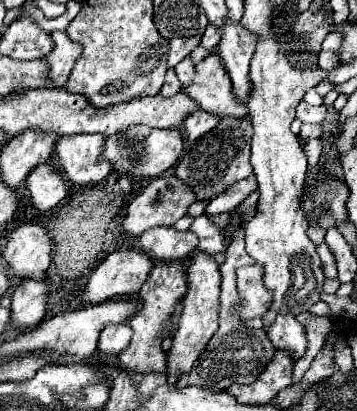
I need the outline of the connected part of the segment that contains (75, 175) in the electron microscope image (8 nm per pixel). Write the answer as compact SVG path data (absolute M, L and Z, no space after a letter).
M66 134L58 138L54 152L70 182L88 186L108 176L110 162L98 162L104 140L102 134Z

